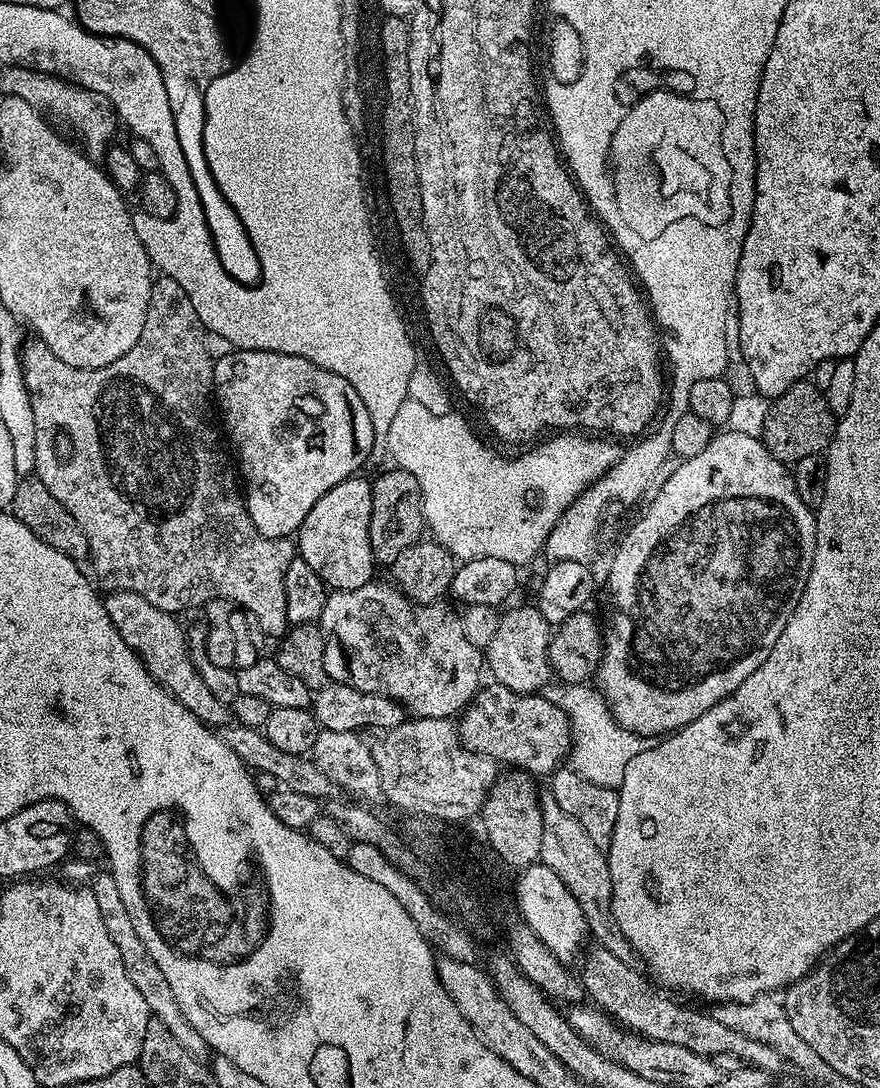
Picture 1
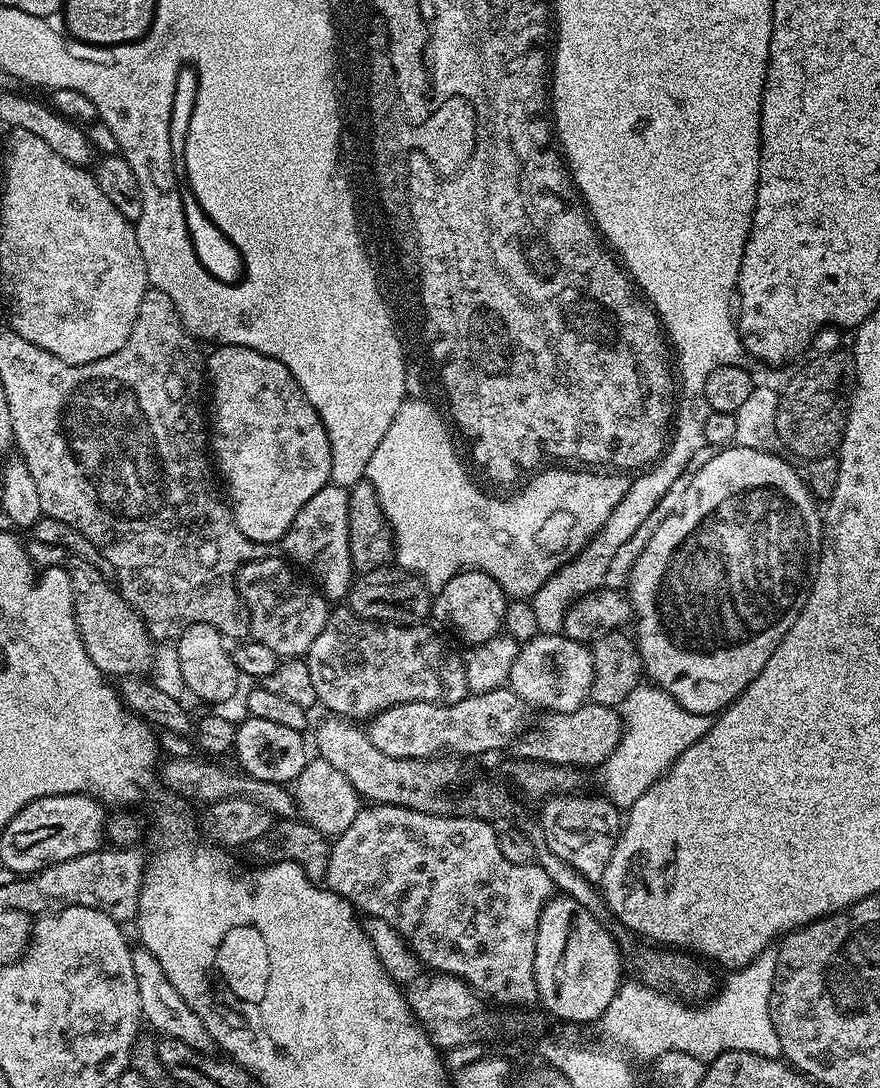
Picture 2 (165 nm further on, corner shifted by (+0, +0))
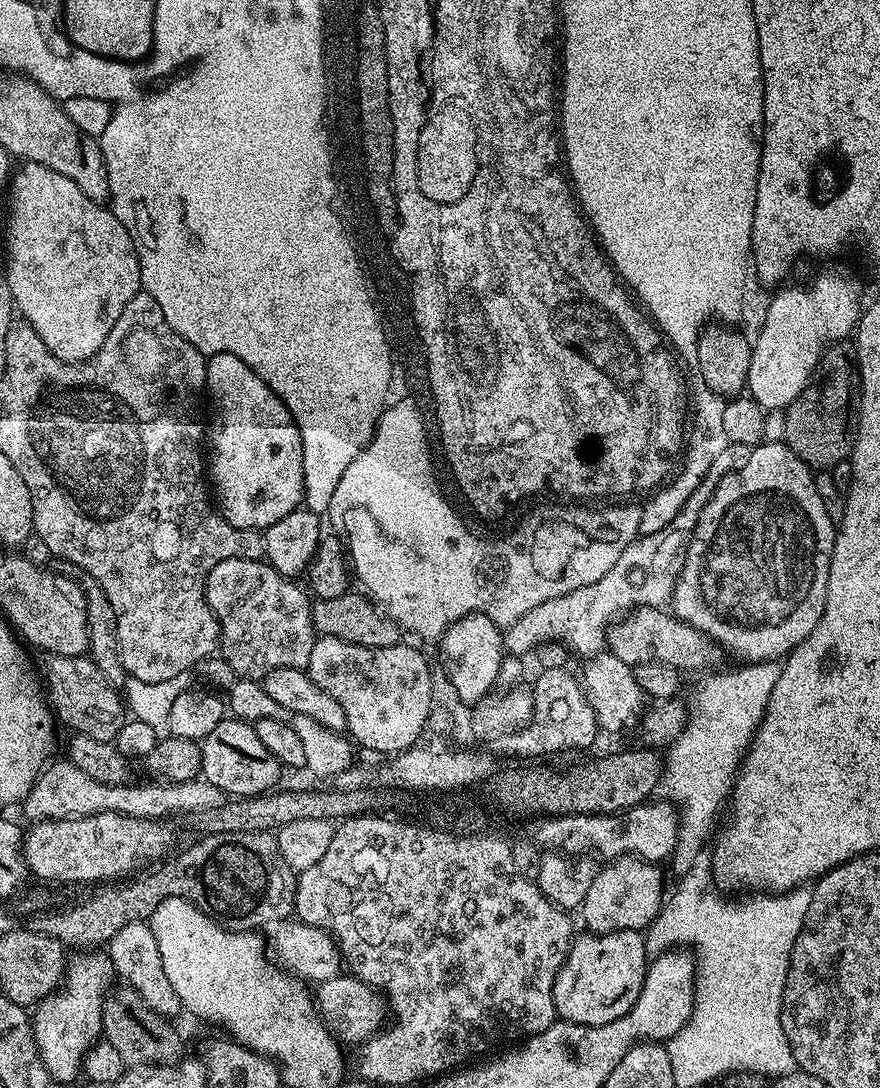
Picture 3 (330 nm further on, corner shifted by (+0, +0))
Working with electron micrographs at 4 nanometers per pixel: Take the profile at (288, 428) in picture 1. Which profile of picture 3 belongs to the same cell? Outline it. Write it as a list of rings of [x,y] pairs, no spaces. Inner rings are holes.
[[[214,354],[207,357],[204,369],[204,387],[212,395],[210,488],[218,511],[235,528],[274,526],[304,502],[304,447],[298,426],[278,394],[240,358]]]

